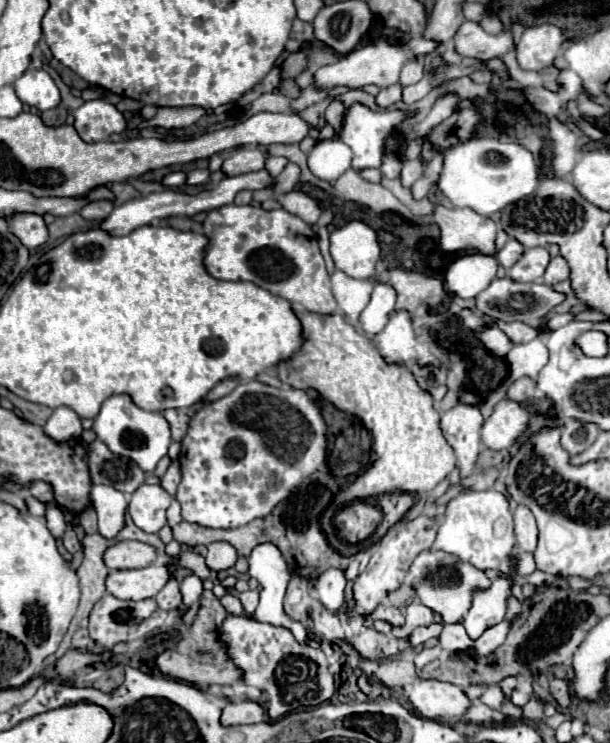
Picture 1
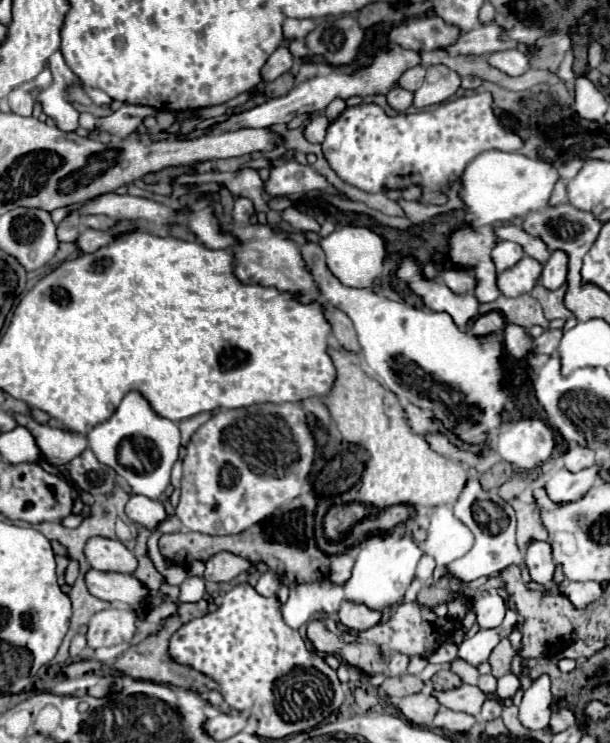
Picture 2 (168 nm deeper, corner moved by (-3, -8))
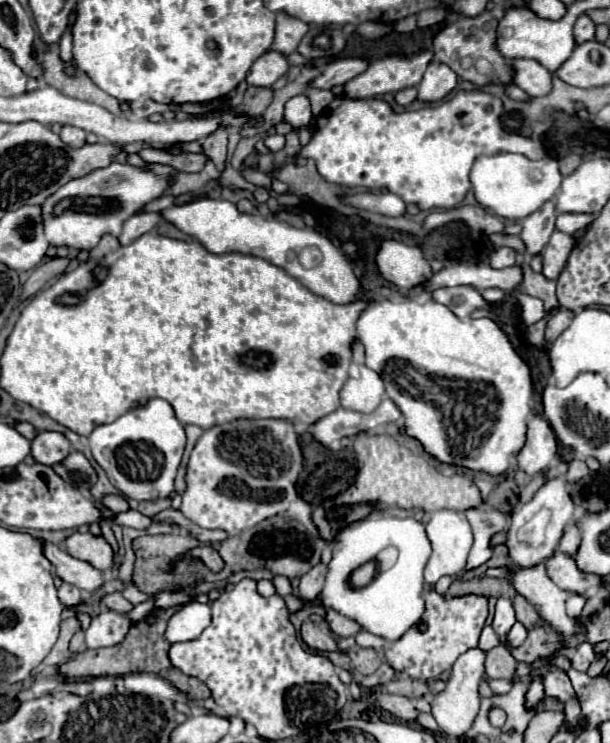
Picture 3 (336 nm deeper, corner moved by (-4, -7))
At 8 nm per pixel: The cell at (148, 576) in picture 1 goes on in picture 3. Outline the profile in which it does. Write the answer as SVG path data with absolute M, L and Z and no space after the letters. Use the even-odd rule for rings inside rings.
M44 543L44 555L48 557L48 561L56 567L56 573L62 581L76 585L82 591L96 591L104 585L104 577L102 571L90 567L90 563L74 559L68 551L60 549L54 543Z

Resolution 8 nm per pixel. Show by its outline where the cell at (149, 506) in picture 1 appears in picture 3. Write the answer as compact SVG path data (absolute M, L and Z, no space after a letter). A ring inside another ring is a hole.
M108 495L108 497L102 499L102 503L106 507L110 507L114 513L122 513L122 511L128 511L130 509L126 497L122 497L122 495Z

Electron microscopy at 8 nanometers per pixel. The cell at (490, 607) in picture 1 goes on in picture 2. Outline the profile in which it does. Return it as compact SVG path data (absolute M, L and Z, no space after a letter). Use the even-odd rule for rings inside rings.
M479 630L475 636L467 636L459 644L459 658L469 662L471 666L479 666L491 654L491 650L499 644L497 630Z

